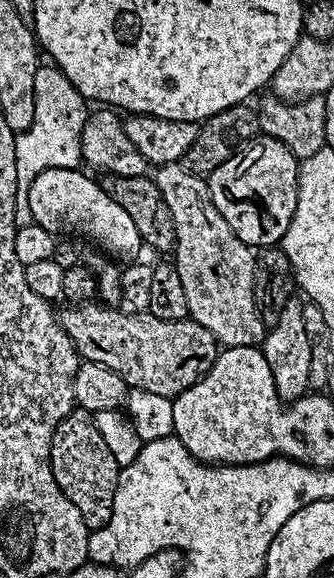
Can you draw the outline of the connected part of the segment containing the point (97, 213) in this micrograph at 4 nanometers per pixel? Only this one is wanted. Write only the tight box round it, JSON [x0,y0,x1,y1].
[27,168,143,259]

